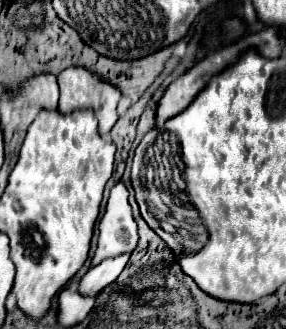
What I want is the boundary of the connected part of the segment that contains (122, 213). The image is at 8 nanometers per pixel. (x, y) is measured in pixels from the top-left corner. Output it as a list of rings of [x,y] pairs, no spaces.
[[[118,182],[110,190],[106,212],[100,220],[98,248],[92,264],[102,262],[104,258],[132,252],[138,244],[138,228],[132,218],[132,208],[128,204],[128,190],[124,182]]]

